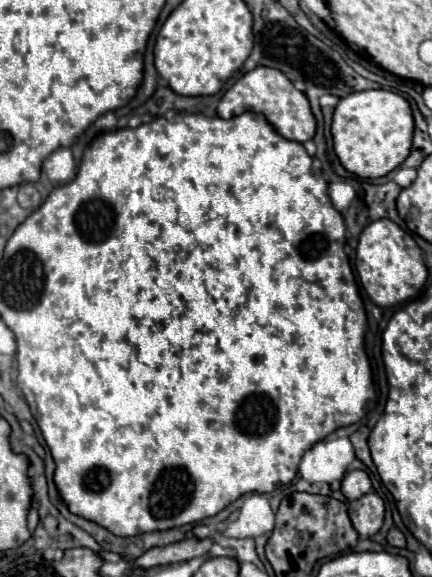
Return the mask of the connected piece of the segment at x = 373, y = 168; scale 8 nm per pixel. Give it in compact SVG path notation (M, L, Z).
M363 90L339 100L333 114L333 146L345 170L361 178L381 178L393 172L411 152L413 112L409 102L391 90Z

